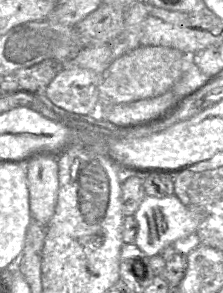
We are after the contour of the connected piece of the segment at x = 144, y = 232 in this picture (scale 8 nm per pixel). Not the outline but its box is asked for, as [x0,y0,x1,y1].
[134,194,205,257]

